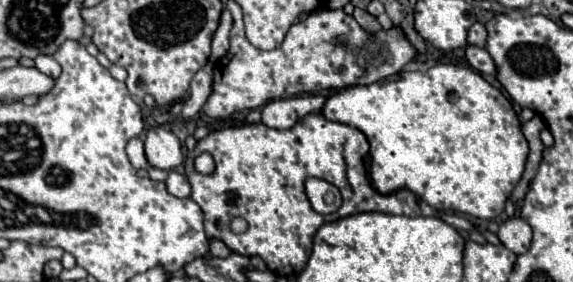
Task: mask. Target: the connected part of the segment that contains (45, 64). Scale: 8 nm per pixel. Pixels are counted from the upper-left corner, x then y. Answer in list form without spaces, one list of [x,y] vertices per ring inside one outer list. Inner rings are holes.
[[[38,55],[34,61],[36,61],[36,69],[38,69],[38,71],[42,71],[42,73],[54,77],[54,79],[58,79],[58,75],[60,75],[60,65],[56,63],[54,57],[50,57],[50,55]]]

